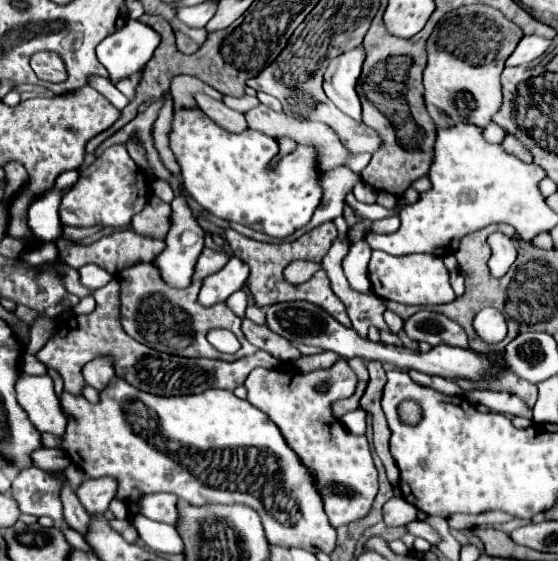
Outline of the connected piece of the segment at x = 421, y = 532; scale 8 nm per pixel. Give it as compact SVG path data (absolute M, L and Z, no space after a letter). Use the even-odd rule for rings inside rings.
M412 521L410 525L406 525L406 529L412 533L412 535L416 535L416 537L424 537L426 541L430 541L432 545L436 545L436 543L440 543L442 539L440 539L440 535L428 525L428 523L420 523L420 521Z

